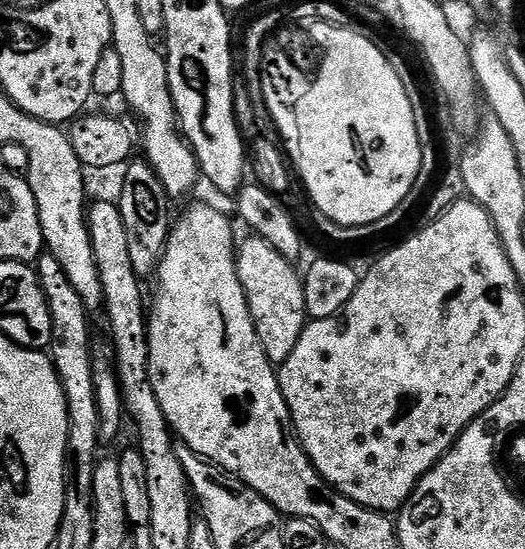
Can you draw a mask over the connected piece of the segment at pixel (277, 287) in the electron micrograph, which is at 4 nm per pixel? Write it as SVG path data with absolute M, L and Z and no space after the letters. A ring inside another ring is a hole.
M249 235L242 245L240 242L236 255L239 283L243 283L259 343L267 359L272 361L274 366L280 367L289 358L291 351L295 351L295 343L299 343L307 324L302 274L299 269L297 273L298 266L294 262L279 255L279 251L271 247L271 243L256 235Z

